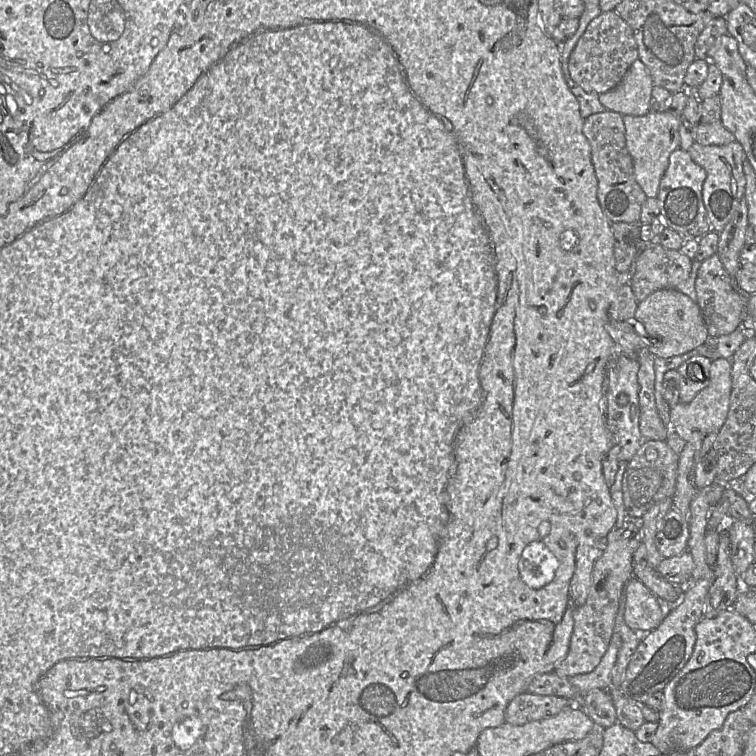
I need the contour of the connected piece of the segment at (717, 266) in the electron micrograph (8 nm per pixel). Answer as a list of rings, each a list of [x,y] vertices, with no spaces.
[[[717,253],[701,263],[695,280],[695,289],[697,304],[702,312],[710,338],[734,332],[748,316],[749,295],[739,289],[726,271]]]

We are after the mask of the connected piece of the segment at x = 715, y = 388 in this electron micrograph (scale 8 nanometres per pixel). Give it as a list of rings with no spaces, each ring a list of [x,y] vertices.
[[[718,358],[712,360],[707,387],[701,390],[690,403],[677,403],[670,408],[671,427],[684,441],[691,441],[695,432],[700,432],[707,436],[710,433],[718,433],[720,431],[726,421],[730,406],[731,371],[731,359]]]

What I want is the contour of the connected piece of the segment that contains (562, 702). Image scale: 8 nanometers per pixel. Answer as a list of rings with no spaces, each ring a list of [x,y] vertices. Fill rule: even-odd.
[[[522,693],[515,696],[505,710],[505,721],[523,725],[532,721],[553,717],[571,702],[563,697]]]

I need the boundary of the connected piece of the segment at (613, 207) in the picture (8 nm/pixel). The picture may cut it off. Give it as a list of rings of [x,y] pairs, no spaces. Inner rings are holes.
[[[610,110],[592,114],[584,119],[583,132],[591,147],[591,159],[598,179],[597,197],[602,211],[612,223],[641,223],[640,214],[647,196],[634,176],[633,160],[626,146],[623,116]]]

